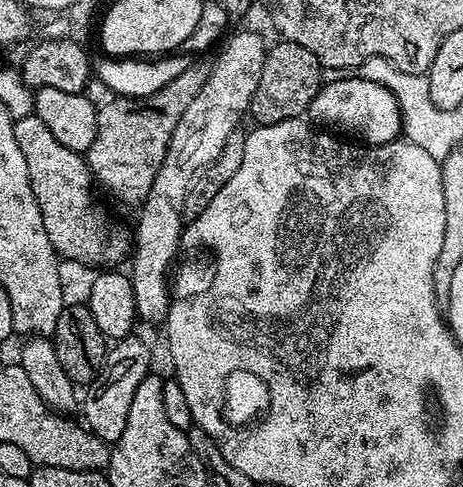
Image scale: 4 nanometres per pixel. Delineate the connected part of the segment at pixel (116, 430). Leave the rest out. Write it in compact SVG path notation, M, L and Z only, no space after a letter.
M130 334L123 340L118 340L105 353L105 365L101 367L101 373L88 385L83 396L83 408L85 404L85 417L83 423L89 431L94 432L98 438L112 446L116 444L119 434L127 427L127 414L131 414L131 401L135 398L135 389L143 378L151 375L149 363L153 356L149 348L141 340L136 340L136 335Z

